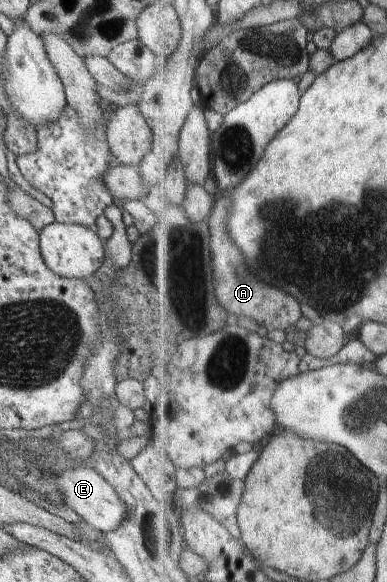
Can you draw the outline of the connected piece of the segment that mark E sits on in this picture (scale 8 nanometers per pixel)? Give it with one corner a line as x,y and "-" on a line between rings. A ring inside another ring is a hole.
89,465
63,469
63,473
59,473
59,493
63,497
63,503
71,511
75,511
85,523
101,532
117,529
129,511
127,503
115,493
115,489

